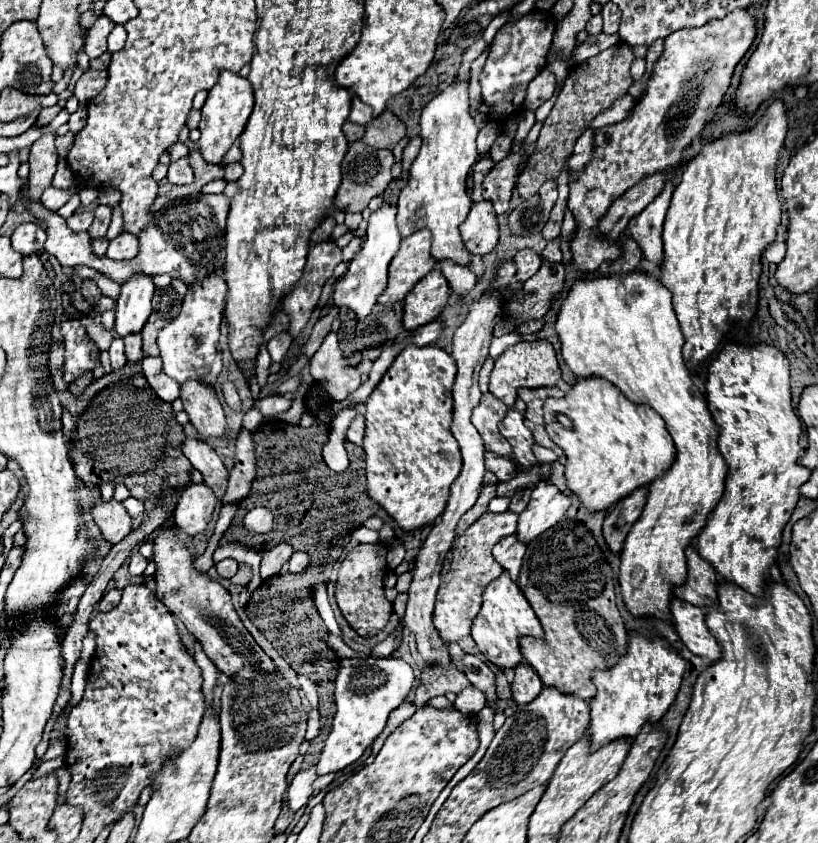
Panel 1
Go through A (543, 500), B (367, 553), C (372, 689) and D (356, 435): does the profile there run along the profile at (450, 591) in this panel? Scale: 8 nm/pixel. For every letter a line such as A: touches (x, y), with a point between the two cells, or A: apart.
A: touches (516, 524)
B: apart
C: apart
D: apart

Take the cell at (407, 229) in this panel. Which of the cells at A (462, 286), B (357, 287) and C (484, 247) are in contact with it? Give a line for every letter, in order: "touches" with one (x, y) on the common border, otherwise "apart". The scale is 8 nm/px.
A: touches (453, 263)
B: touches (397, 224)
C: touches (461, 236)

